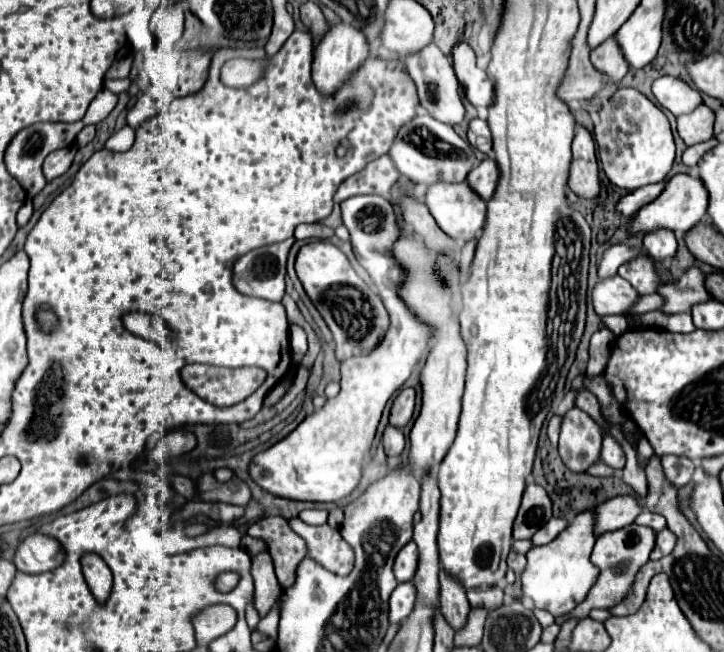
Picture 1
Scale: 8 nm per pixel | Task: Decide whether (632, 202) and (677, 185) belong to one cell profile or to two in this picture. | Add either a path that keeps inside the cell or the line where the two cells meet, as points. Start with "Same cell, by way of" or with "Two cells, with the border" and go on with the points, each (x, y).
Two cells, with the border (631, 220), (633, 215), (641, 210), (641, 207), (648, 205), (661, 194), (666, 182)

